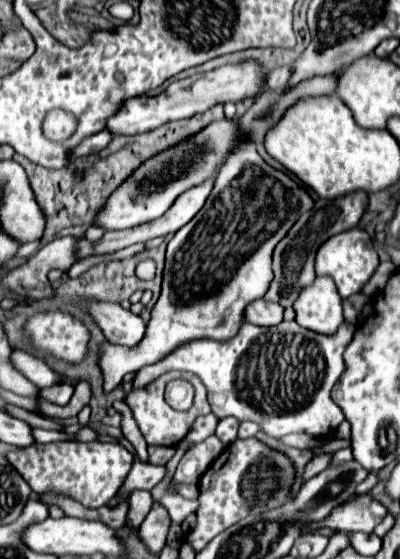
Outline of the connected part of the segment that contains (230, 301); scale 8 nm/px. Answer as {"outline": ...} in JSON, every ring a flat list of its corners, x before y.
{"outline":[[246,139,238,143,226,157,224,165,218,171,216,185,206,201,206,205,200,209,200,213,184,225,168,243,166,251,166,267,164,267,164,281,162,281,162,295,156,301,150,321,146,325,144,339,134,345,112,345,102,343,100,345,100,359,98,367,104,375,104,389,112,391,120,385,122,377,126,373,138,371,144,365,156,363,166,353,176,349,178,345,192,341,192,339,230,339,240,329,240,323,244,321,244,307,252,303,254,299,264,297,270,281,272,281,272,253,274,247,280,243,280,239,290,231,290,227,296,223,302,211,310,211,314,207,314,199,308,195,308,191,294,181,290,175,270,167,264,163,264,159,258,155,256,145,252,139]]}

